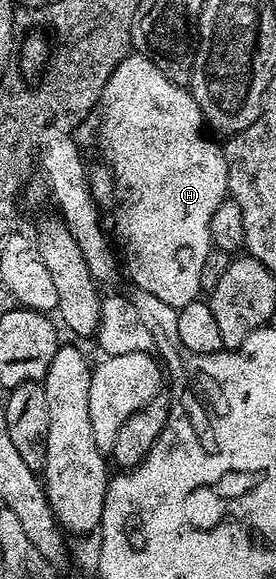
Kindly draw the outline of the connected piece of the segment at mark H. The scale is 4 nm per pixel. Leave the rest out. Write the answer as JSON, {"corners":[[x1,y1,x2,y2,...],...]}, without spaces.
{"corners":[[130,53,109,75,97,107,88,119,88,129,101,158,101,163,88,168,89,190,123,260,123,271,129,274,130,284,147,290,166,305,178,309,187,305,202,294,200,273,211,248,211,213,219,209,229,194,225,152,205,136,207,124,192,91,163,77,147,57]]}

